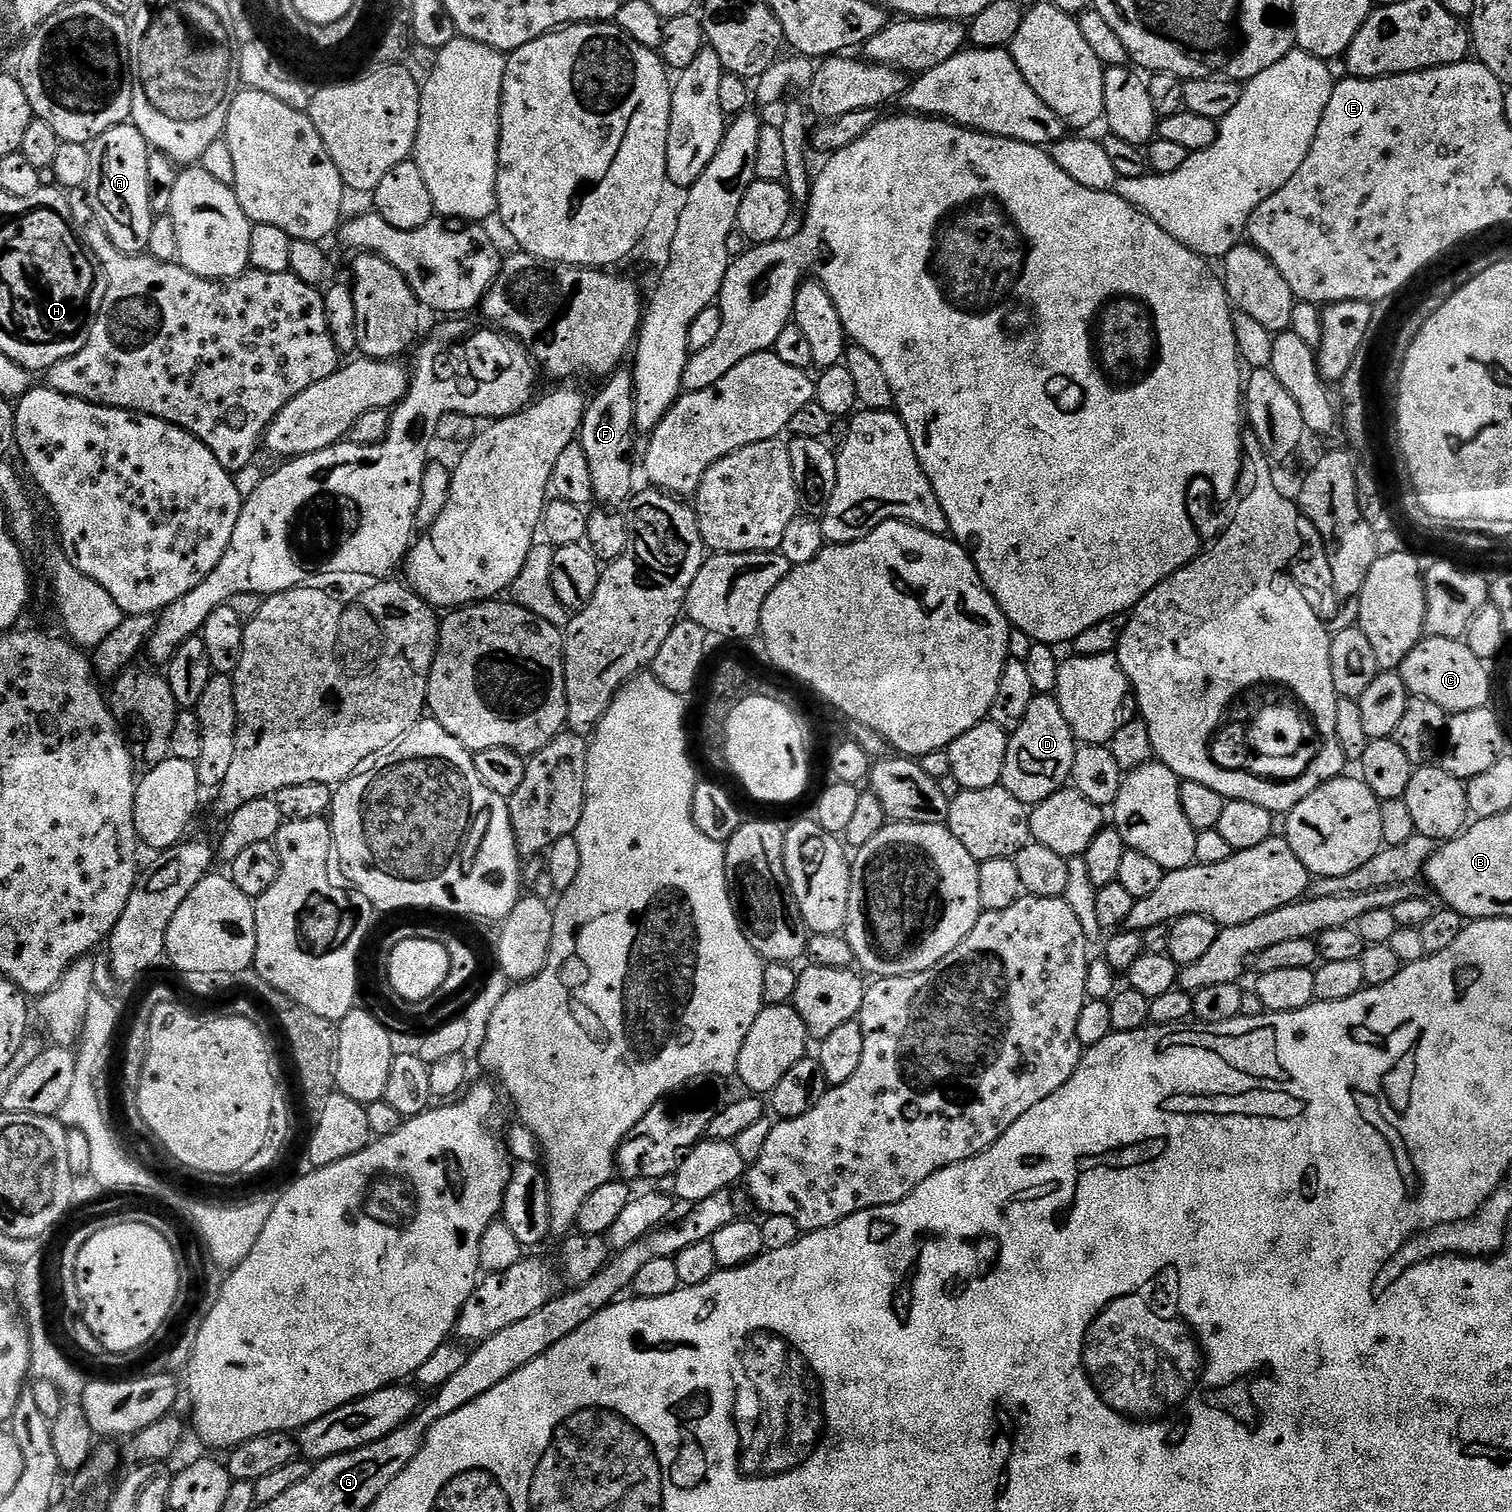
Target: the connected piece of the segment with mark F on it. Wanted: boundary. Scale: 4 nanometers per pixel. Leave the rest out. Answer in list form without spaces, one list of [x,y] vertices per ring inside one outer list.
[[[621,366],[601,384],[604,385],[597,390],[596,397],[587,401],[578,442],[586,454],[586,463],[590,466],[590,482],[594,482],[595,499],[600,500],[599,503],[604,506],[620,506],[634,492],[632,464],[628,461],[632,432],[636,428],[636,417],[632,411],[632,373],[627,367]]]

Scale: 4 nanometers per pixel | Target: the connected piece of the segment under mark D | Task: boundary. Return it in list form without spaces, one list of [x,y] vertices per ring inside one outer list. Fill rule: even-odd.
[[[1033,695],[1026,718],[1009,735],[1000,784],[1025,806],[1041,804],[1069,783],[1077,747],[1076,735],[1062,718],[1055,695]]]

